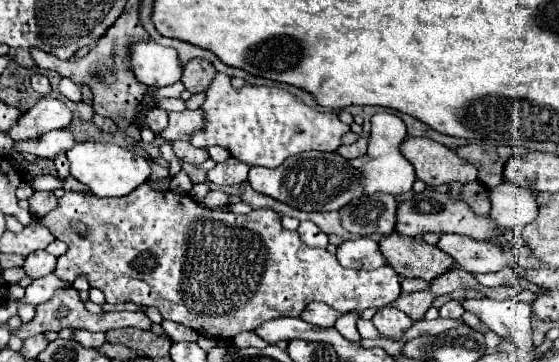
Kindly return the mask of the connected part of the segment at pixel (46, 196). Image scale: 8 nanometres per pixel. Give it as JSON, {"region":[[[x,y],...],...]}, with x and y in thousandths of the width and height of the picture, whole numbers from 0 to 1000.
{"region":[[[61,530],[50,558],[54,558],[54,586],[61,602],[79,597],[82,586],[104,569],[104,547],[97,541],[97,530]]]}

